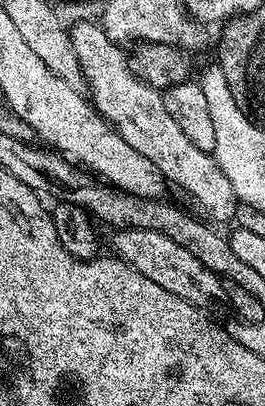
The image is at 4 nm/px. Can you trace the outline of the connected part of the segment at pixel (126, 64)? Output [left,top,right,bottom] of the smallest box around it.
[68,22,236,225]

